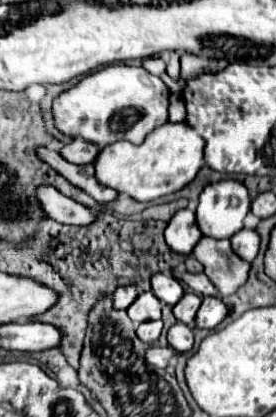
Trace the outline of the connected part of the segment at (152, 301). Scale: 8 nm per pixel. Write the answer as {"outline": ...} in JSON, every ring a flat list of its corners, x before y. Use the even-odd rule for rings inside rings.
{"outline":[[151,291,141,293,139,299,127,309,127,313,135,323,157,321,157,319,161,319,161,301]]}

